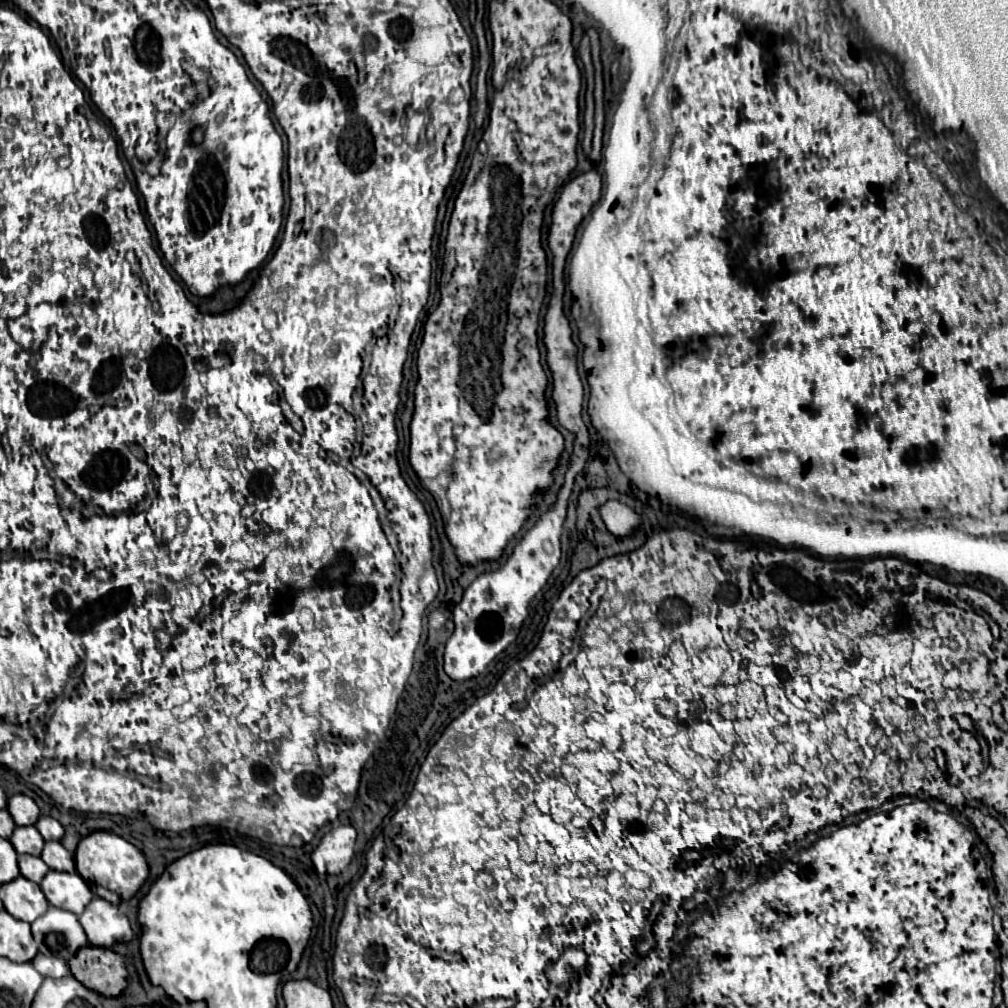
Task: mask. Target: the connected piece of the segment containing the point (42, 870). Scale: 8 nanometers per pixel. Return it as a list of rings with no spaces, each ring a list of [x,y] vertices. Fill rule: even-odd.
[[[18,855],[18,867],[20,867],[20,875],[32,879],[34,883],[40,883],[48,873],[48,865],[34,855]]]

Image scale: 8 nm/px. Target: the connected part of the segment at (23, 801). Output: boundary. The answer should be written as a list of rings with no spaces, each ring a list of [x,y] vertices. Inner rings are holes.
[[[14,795],[8,799],[8,813],[18,825],[34,825],[40,811],[28,795]]]

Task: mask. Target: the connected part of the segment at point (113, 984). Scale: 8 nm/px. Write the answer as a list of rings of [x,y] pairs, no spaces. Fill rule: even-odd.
[[[86,945],[70,961],[72,975],[84,983],[84,987],[104,997],[118,997],[126,989],[126,967],[118,953]]]

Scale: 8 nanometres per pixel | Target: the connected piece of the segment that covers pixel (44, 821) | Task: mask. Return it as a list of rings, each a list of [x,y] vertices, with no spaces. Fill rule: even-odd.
[[[40,817],[36,823],[36,829],[42,833],[42,837],[46,841],[60,841],[64,837],[62,825],[52,817]]]

